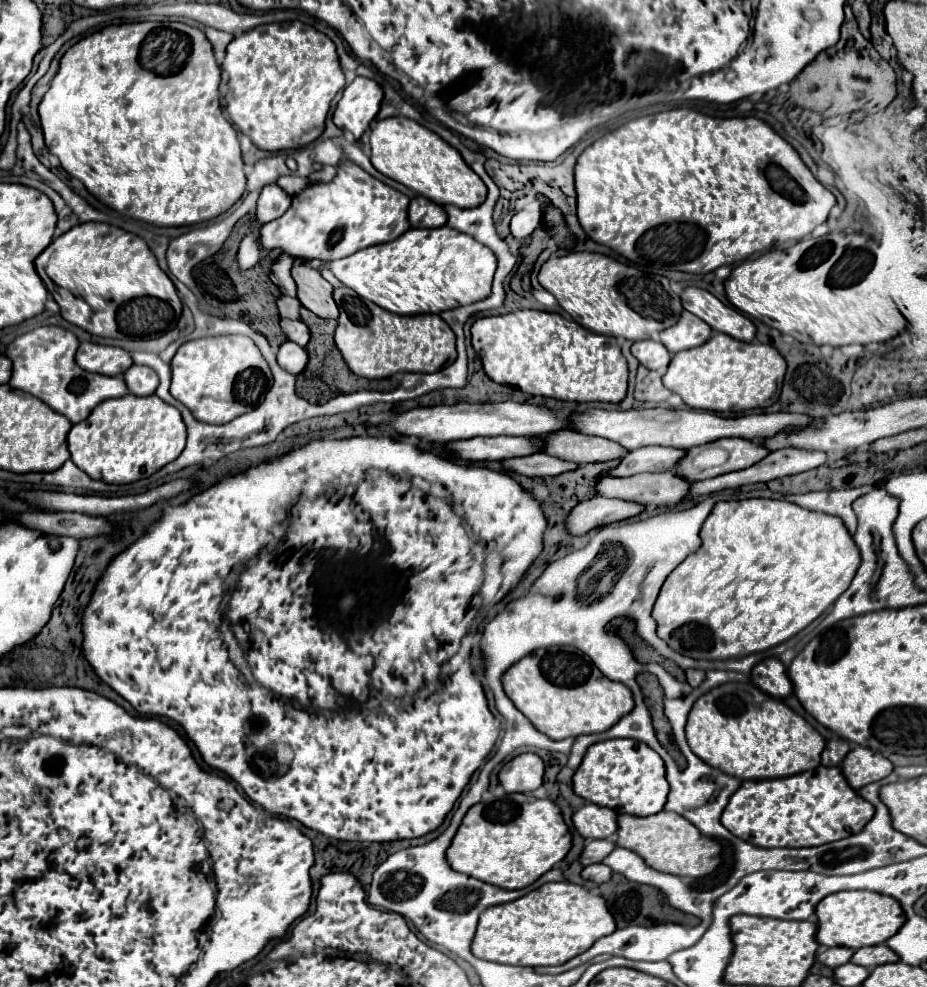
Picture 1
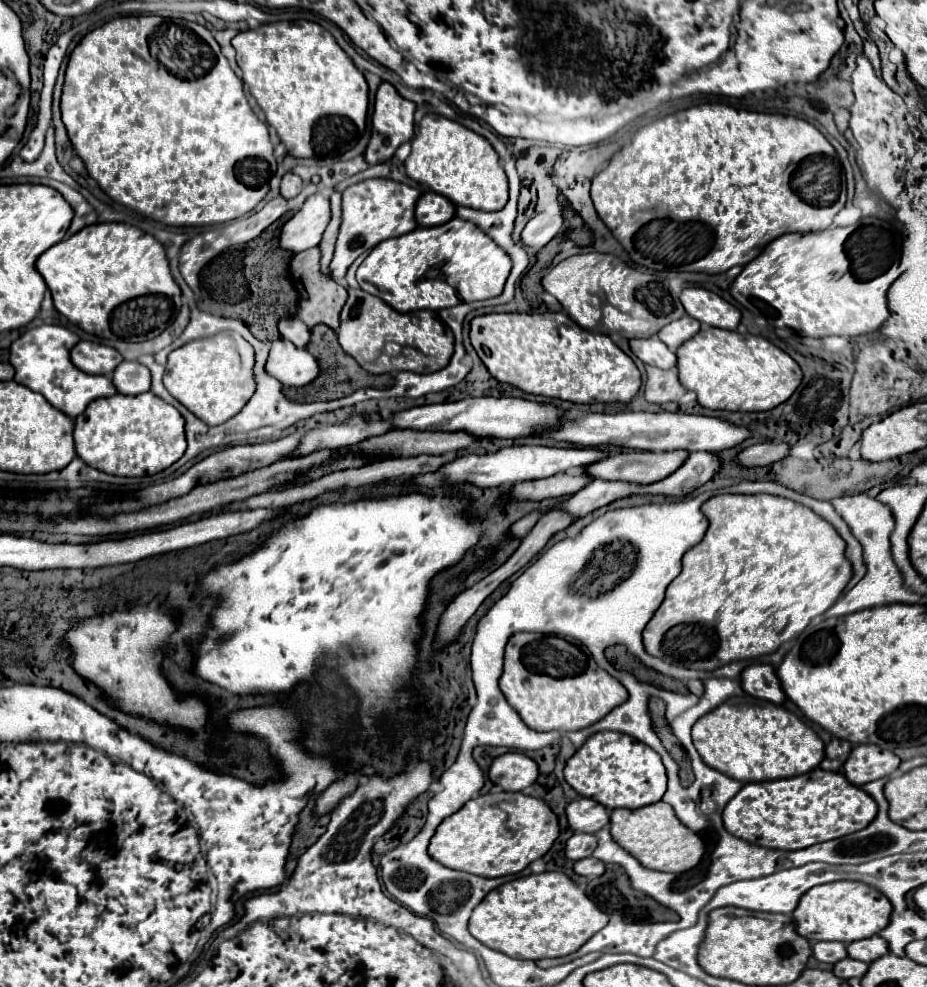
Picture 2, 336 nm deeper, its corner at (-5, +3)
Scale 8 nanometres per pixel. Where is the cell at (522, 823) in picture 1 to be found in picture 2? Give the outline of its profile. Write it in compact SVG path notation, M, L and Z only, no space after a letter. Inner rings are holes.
M489 792L487 795L467 801L467 805L463 805L457 813L443 819L443 823L431 837L429 855L441 865L453 867L457 871L469 871L481 877L503 877L521 873L529 863L543 857L551 849L557 835L559 835L557 817L541 799L523 795L522 792Z

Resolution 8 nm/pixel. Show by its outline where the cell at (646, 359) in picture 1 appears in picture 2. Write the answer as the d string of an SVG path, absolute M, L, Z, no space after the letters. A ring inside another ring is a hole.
M659 337L633 339L629 341L629 347L633 355L637 355L645 365L653 365L659 369L671 369L677 365L675 353L669 351L669 347Z

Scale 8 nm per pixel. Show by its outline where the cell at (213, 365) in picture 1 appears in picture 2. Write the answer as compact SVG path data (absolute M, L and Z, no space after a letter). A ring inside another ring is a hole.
M235 331L195 339L169 353L163 385L195 417L207 425L221 425L239 413L255 391L253 347Z

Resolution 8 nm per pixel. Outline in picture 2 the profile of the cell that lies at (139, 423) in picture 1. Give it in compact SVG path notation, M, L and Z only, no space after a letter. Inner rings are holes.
M151 391L141 395L111 395L91 405L75 419L75 451L95 469L119 477L153 475L173 465L187 449L181 413Z

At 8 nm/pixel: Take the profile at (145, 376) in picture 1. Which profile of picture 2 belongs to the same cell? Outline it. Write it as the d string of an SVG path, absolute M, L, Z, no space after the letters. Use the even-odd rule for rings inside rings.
M123 361L113 371L113 385L123 395L139 395L149 391L151 373L145 365L137 361Z

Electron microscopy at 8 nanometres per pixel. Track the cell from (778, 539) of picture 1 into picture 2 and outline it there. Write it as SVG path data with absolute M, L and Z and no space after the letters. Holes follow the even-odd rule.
M717 495L717 497L707 499L701 505L701 511L709 519L709 529L707 529L703 541L685 553L681 573L669 583L665 601L655 611L653 619L647 623L647 627L643 631L645 651L653 657L661 657L663 661L669 661L673 665L681 665L687 669L713 671L713 669L723 667L733 661L745 661L739 657L755 657L757 659L761 655L775 653L783 643L797 639L801 635L801 631L811 623L813 617L823 615L837 601L837 597L841 595L841 591L845 589L845 585L851 579L851 563L845 559L845 541L839 537L839 533L825 519L821 519L817 513L813 513L809 507L805 507L797 501L777 497L777 495Z

